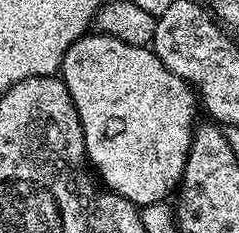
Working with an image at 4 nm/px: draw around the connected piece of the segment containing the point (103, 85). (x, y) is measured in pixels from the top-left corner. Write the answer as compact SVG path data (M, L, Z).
M97 31L73 42L58 73L72 96L84 136L84 154L97 178L134 206L167 202L167 197L171 198L177 192L184 174L194 126L198 121L196 90L167 69L151 48L131 46Z

